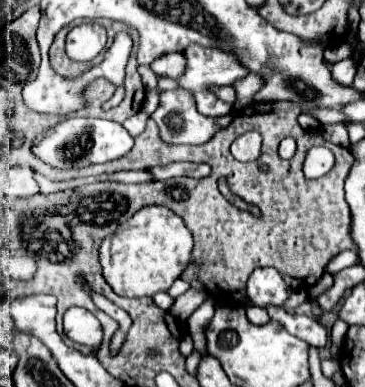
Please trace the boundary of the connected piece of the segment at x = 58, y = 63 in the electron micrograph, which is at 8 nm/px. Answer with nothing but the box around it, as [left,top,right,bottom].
[51,26,83,77]

